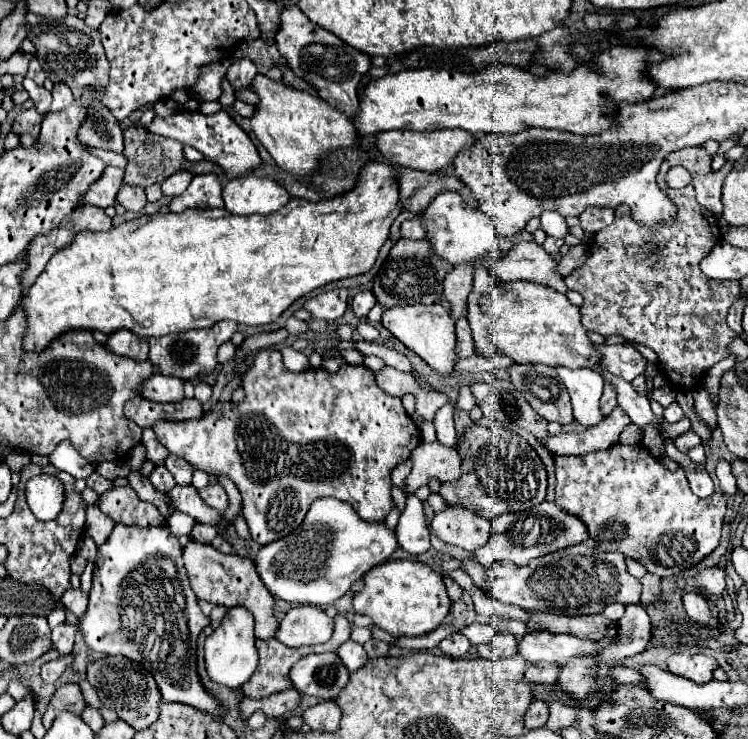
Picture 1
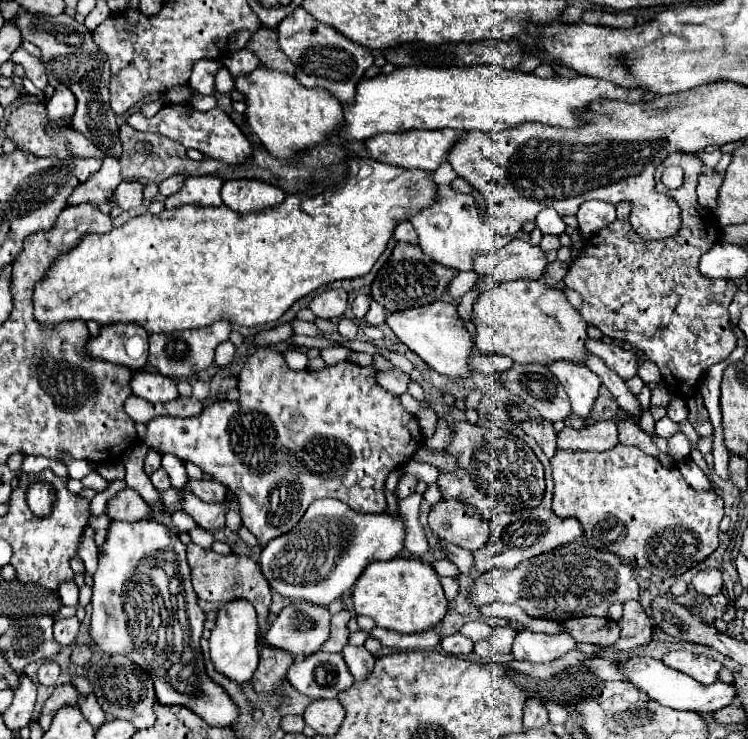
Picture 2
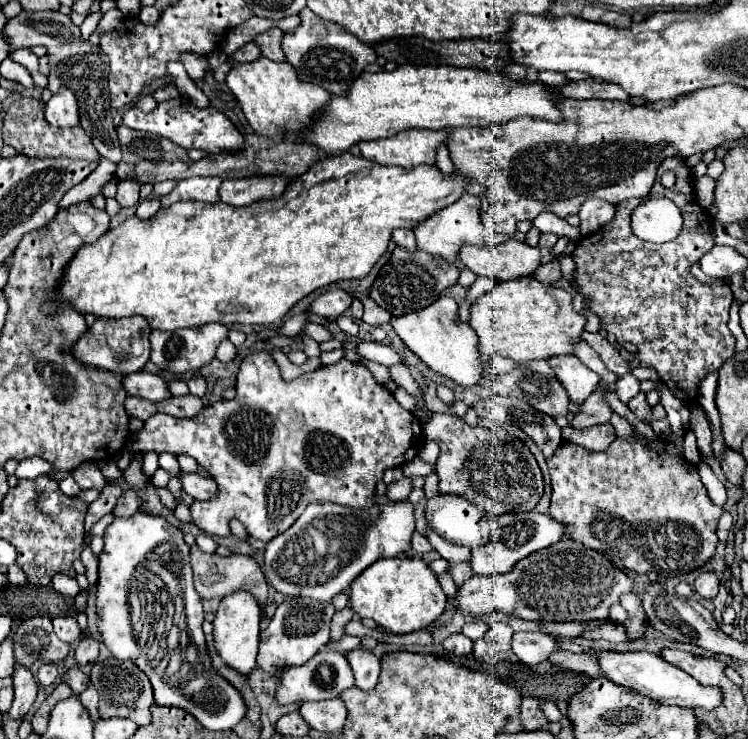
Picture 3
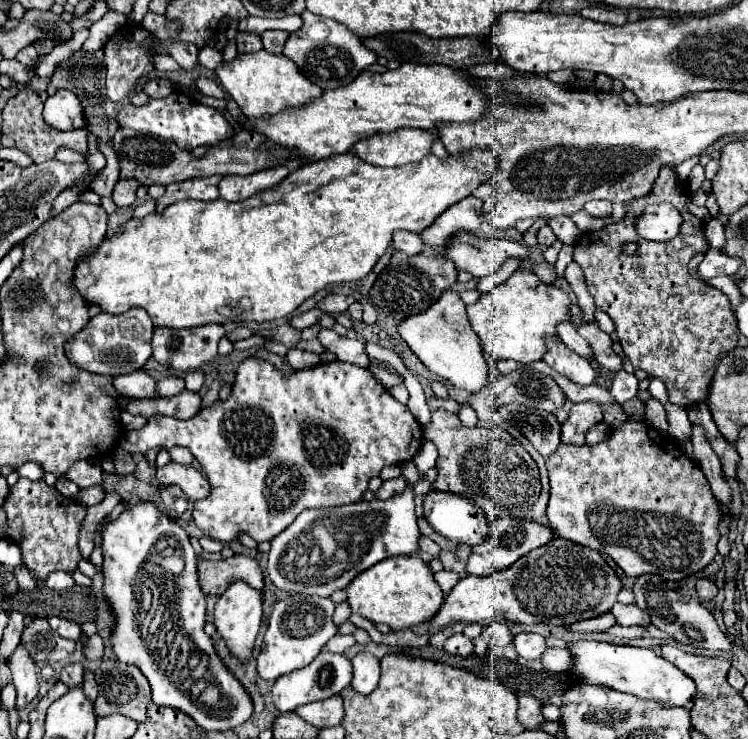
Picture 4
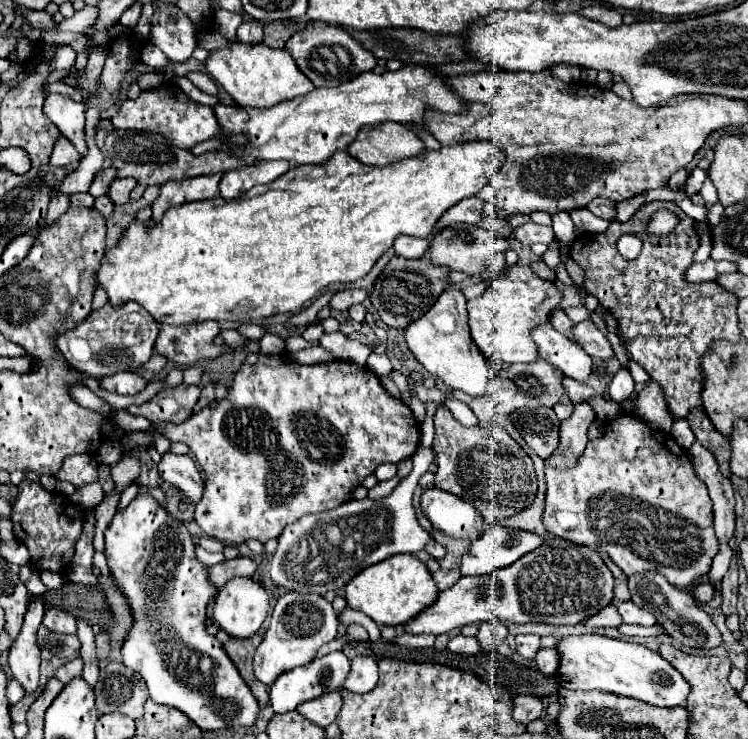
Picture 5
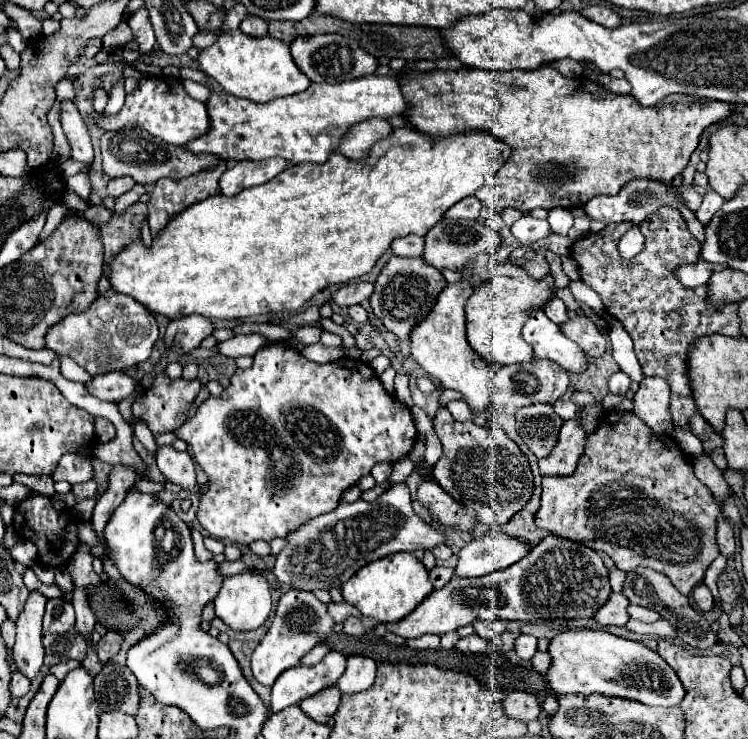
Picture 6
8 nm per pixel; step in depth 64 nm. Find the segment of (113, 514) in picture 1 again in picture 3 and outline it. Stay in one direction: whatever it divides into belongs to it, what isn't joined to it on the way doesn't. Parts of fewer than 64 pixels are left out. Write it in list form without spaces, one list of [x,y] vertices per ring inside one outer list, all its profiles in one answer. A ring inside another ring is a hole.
[[[130,490],[124,492],[114,508],[114,516],[132,516],[140,508],[140,498]]]

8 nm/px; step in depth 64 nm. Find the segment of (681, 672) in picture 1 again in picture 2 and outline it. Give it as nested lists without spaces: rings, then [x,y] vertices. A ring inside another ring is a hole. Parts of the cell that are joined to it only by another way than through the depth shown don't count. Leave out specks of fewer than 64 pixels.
[[[670,650],[664,658],[664,664],[672,666],[674,670],[680,670],[700,684],[714,684],[718,682],[718,672],[722,668],[722,662],[710,658],[710,656],[694,656],[686,650]]]

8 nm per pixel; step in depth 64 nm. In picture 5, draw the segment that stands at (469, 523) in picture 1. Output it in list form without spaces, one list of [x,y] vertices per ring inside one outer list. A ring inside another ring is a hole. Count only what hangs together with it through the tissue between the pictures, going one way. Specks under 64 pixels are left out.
[[[428,488],[422,492],[420,508],[432,522],[432,526],[452,538],[476,540],[482,534],[484,518],[472,504],[452,496],[440,488]]]

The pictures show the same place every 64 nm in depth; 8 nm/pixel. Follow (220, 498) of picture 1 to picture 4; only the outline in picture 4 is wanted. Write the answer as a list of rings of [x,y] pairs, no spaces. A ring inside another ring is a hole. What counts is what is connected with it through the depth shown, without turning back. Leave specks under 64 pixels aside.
[[[168,462],[166,466],[156,470],[156,478],[160,484],[176,484],[182,488],[188,500],[196,502],[202,500],[210,492],[208,480],[194,468],[194,466],[184,466],[178,462]]]

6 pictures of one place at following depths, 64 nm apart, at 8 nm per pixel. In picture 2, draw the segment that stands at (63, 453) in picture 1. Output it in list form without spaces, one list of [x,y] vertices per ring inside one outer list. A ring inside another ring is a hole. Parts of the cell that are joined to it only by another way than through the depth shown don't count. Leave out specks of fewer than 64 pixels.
[[[64,458],[64,460],[66,460],[66,468],[68,468],[70,478],[82,480],[84,474],[88,474],[92,470],[92,464],[86,460],[72,460],[72,458]]]

